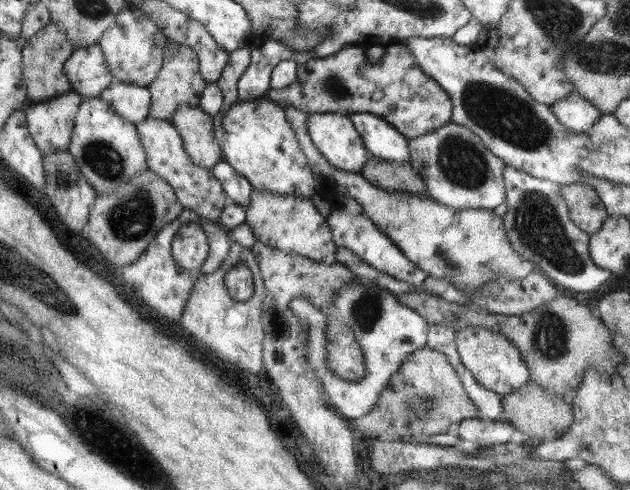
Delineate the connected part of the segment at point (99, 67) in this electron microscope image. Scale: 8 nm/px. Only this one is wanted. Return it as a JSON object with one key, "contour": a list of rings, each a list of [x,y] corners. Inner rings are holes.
{"contour":[[[95,44],[83,49],[74,50],[64,64],[64,69],[71,89],[78,95],[88,98],[100,98],[101,93],[115,83],[113,76],[110,74],[106,65],[104,54],[99,44]]]}

